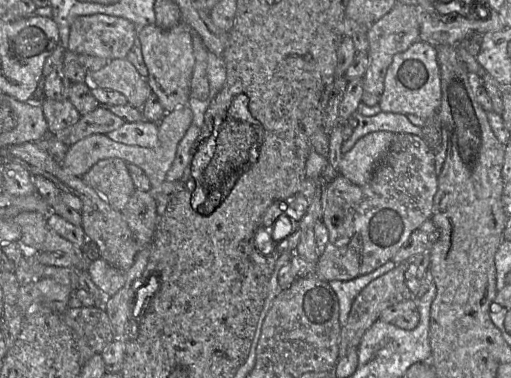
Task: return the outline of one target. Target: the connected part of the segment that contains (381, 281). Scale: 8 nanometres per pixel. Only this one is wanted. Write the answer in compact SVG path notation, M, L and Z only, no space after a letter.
M406 262L396 265L392 270L372 281L355 298L347 324L341 328L339 358L344 357L350 349L358 347L365 332L379 319L386 308L413 297L406 284Z

